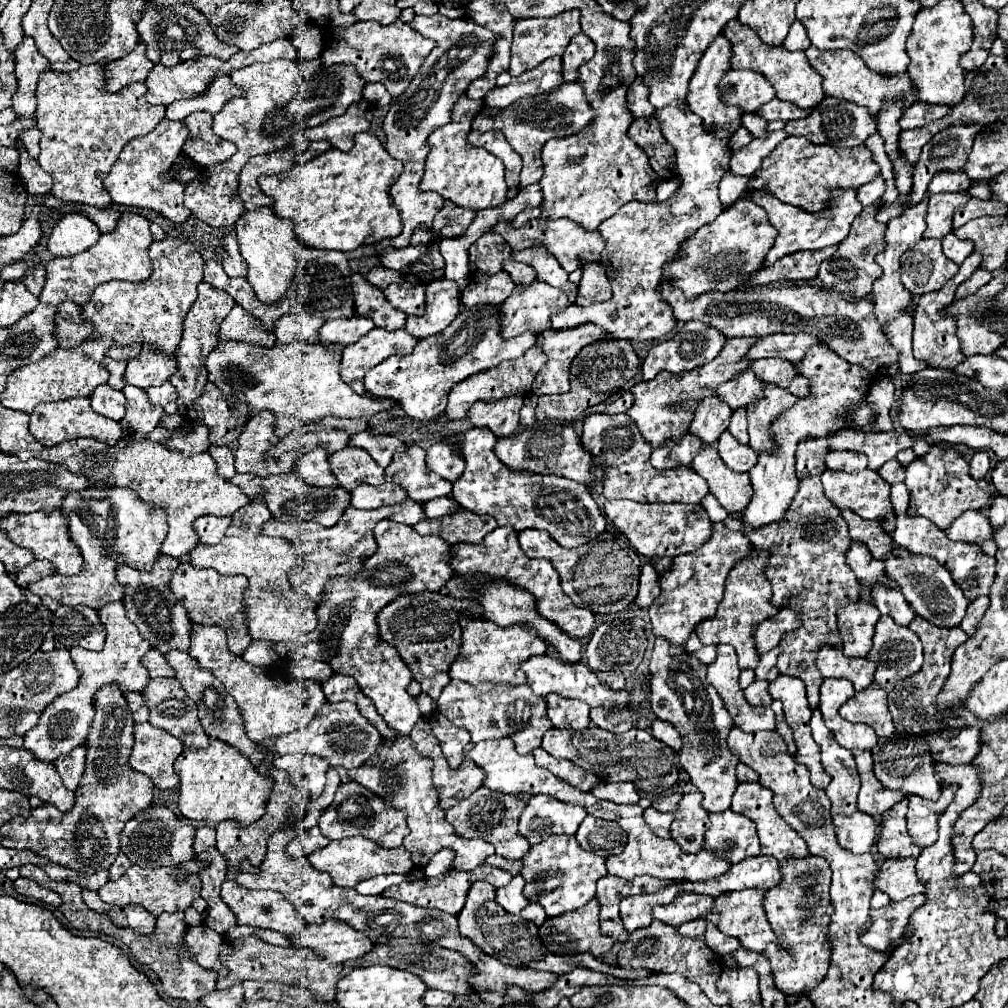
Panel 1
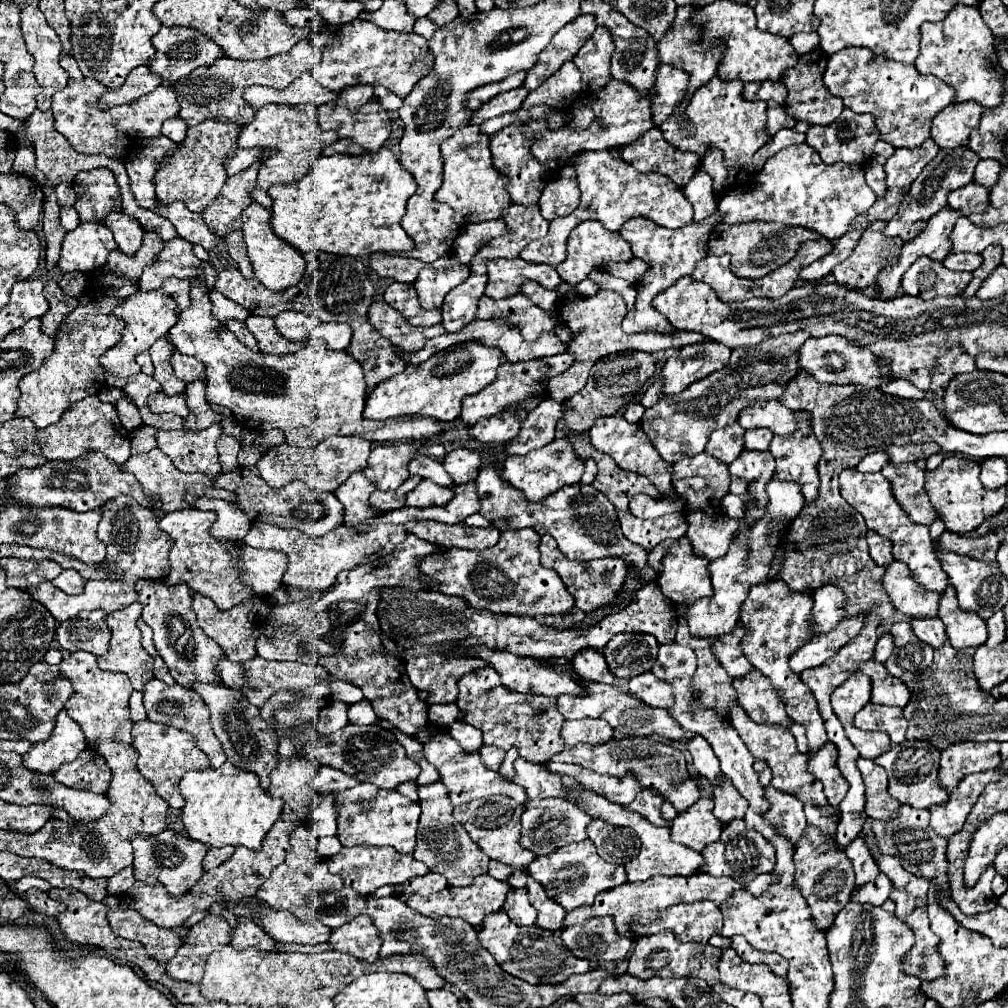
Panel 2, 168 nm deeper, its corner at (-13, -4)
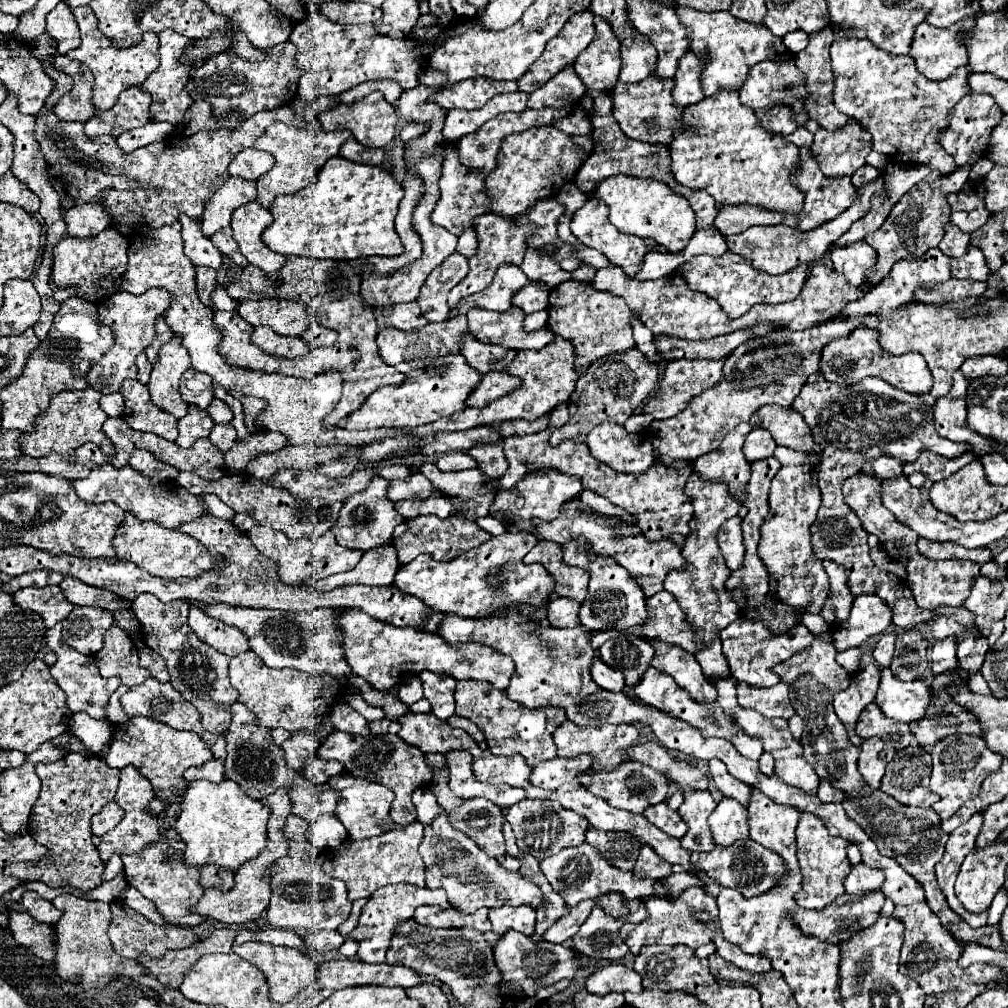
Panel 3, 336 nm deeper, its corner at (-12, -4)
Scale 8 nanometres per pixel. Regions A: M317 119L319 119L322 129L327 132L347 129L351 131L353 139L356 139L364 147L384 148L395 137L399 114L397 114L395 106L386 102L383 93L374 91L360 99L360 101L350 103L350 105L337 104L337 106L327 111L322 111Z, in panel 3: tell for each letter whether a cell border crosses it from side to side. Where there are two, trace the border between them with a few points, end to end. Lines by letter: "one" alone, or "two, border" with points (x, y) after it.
A: one

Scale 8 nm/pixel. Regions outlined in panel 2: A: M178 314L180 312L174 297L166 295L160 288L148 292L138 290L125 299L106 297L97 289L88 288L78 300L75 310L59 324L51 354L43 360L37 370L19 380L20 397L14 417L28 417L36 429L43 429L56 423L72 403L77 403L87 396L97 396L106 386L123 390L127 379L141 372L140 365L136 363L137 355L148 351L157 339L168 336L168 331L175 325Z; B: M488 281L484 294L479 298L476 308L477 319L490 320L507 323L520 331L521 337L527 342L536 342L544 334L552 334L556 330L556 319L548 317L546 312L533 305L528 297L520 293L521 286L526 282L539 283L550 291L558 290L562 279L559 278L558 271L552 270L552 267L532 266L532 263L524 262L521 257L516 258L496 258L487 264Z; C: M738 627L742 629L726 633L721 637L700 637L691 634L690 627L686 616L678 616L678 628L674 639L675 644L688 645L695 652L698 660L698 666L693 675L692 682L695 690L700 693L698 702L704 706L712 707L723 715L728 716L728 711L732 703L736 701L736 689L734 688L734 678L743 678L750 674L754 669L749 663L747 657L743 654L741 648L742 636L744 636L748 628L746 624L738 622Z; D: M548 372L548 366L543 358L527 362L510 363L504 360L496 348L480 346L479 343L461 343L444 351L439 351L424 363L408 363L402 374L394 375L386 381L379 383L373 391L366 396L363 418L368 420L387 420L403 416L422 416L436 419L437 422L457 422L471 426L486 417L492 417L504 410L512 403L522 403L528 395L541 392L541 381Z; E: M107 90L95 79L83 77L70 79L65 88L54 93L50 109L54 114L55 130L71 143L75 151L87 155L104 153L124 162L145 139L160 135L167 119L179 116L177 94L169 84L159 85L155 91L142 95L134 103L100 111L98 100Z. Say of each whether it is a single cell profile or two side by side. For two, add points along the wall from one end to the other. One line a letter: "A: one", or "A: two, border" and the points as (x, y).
A: two, border (122, 299), (110, 311), (123, 322), (120, 339), (98, 359), (106, 385)
B: two, border (519, 291), (517, 294), (499, 299), (483, 294)
C: two, border (716, 638), (712, 646), (714, 657), (733, 678)
D: two, border (503, 359), (496, 369), (494, 379), (477, 393), (467, 395), (461, 401), (459, 420)
E: one

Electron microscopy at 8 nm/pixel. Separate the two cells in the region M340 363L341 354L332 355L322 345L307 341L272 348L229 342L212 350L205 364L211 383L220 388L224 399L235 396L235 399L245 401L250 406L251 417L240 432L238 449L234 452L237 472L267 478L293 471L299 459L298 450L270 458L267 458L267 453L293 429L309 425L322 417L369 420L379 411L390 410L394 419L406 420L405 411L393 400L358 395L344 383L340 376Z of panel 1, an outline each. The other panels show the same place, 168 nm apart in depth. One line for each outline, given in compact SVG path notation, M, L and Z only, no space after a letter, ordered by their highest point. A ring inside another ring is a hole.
M296 341L290 344L283 344L283 345L275 345L272 348L262 348L257 347L255 345L250 345L246 343L240 342L229 342L225 343L225 346L216 346L214 350L208 355L206 359L206 370L208 371L207 377L211 381L211 383L216 384L218 388L222 391L224 399L231 399L231 396L235 396L235 399L245 401L250 406L251 415L255 415L255 413L259 413L259 411L267 410L272 411L275 415L274 420L274 432L278 434L280 438L285 438L287 434L291 433L293 429L300 428L305 425L309 425L311 422L318 420L322 417L333 416L333 417L340 417L340 418L349 418L349 419L356 419L360 418L362 420L369 420L372 418L374 414L377 414L379 411L391 411L393 418L398 419L398 421L405 421L406 414L401 405L393 402L389 398L382 398L379 400L377 398L373 398L373 396L363 396L358 395L350 385L344 383L340 376L340 363L341 363L341 354L332 355L322 347L322 345L317 345L317 343L307 343L307 341Z
M262 410L247 419L238 437L238 449L234 452L235 468L237 472L249 473L260 478L267 478L273 474L284 474L293 471L299 459L298 450L287 451L278 457L267 458L267 453L276 447L282 438L274 432L275 415L272 411Z

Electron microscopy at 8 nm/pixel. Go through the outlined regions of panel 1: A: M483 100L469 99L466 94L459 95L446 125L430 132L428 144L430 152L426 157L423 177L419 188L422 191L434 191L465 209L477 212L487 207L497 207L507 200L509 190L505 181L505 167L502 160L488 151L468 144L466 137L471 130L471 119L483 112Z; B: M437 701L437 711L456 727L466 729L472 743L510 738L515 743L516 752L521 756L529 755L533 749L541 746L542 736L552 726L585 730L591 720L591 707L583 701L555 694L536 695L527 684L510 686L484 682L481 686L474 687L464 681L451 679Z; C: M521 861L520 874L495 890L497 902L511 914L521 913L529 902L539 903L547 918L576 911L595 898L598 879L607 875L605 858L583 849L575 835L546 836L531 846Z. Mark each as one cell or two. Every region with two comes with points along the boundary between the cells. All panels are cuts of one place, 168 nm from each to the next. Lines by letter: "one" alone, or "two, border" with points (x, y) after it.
A: one
B: two, border (545, 696), (547, 717), (553, 725)
C: two, border (520, 873), (524, 882), (522, 893), (528, 902)

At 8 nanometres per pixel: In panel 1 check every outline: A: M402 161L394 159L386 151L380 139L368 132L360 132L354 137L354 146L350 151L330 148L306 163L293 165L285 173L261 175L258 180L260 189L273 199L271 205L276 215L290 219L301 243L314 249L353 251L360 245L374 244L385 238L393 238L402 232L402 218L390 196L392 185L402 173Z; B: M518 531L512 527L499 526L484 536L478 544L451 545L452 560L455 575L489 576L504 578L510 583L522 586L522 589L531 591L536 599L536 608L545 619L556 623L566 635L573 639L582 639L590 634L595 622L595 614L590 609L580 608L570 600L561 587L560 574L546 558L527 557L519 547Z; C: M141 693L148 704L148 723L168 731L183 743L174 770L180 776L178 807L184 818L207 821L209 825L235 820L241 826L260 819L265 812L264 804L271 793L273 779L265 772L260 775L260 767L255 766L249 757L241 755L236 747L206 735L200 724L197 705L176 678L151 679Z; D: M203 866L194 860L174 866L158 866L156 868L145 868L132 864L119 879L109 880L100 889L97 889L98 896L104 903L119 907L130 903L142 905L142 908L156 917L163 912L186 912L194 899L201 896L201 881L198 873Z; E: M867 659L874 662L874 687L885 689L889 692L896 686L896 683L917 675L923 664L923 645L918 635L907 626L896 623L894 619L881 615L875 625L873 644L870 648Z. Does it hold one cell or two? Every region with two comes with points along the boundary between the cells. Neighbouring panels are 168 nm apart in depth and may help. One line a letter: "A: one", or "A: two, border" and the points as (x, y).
A: one
B: one
C: two, border (209, 737), (205, 747), (183, 746)
D: one
E: one

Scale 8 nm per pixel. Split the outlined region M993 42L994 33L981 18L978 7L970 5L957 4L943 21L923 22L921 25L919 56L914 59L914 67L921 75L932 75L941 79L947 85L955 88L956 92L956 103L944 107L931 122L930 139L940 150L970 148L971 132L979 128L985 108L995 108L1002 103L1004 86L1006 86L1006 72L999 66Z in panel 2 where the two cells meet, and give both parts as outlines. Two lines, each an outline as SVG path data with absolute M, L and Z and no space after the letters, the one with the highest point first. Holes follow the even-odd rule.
M957 4L943 21L923 22L920 28L919 56L914 59L914 67L921 75L935 76L935 78L941 79L947 85L955 88L957 103L974 100L983 105L984 108L995 108L1001 105L1003 100L1006 72L999 66L994 53L993 42L994 33L981 18L978 7Z
M974 100L947 105L931 122L930 139L940 150L970 148L971 132L979 128L984 111Z

